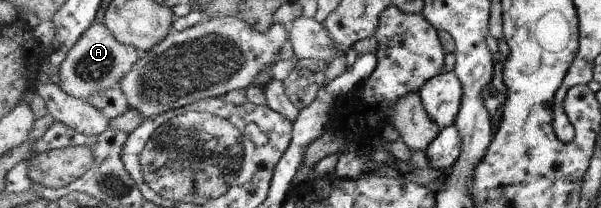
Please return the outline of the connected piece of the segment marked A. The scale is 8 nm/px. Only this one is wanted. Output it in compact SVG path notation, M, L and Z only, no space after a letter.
M104 20L96 21L60 65L61 88L74 97L90 102L94 95L101 94L102 91L114 85L119 85L122 78L137 65L140 54L136 47L121 43Z

